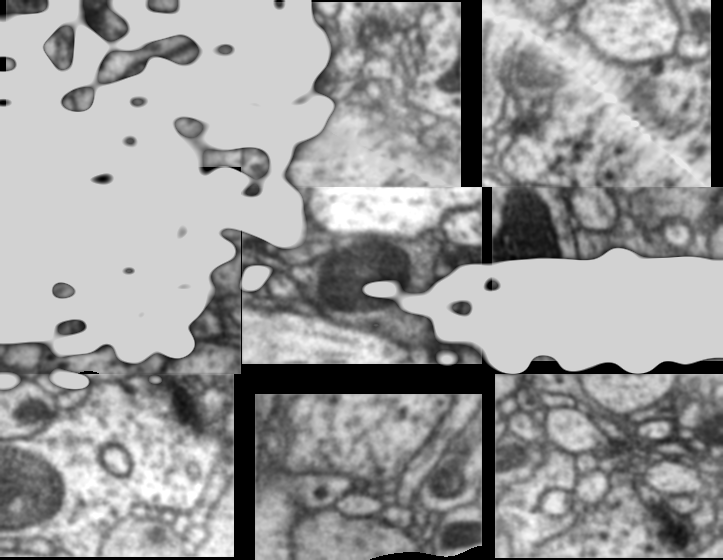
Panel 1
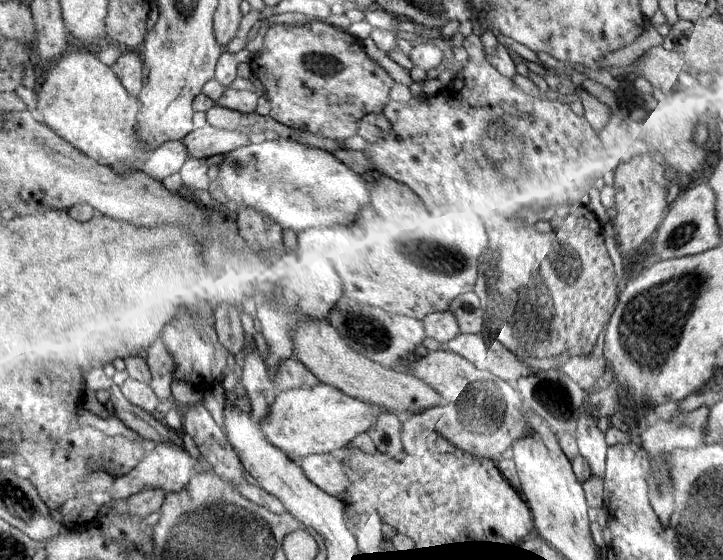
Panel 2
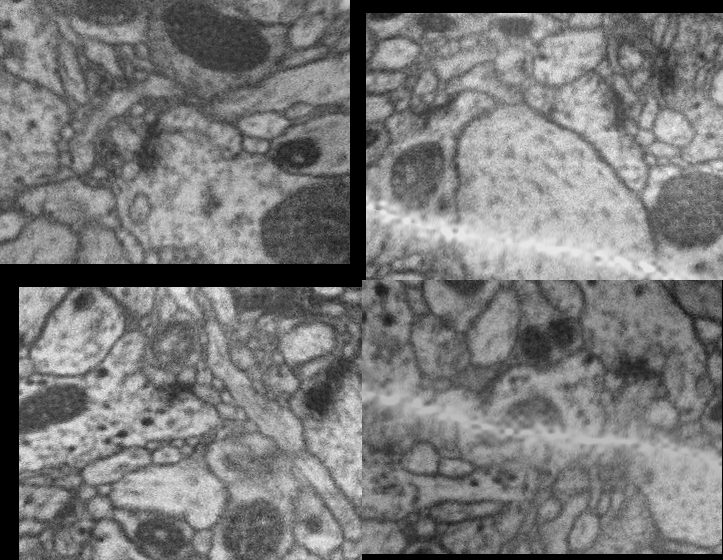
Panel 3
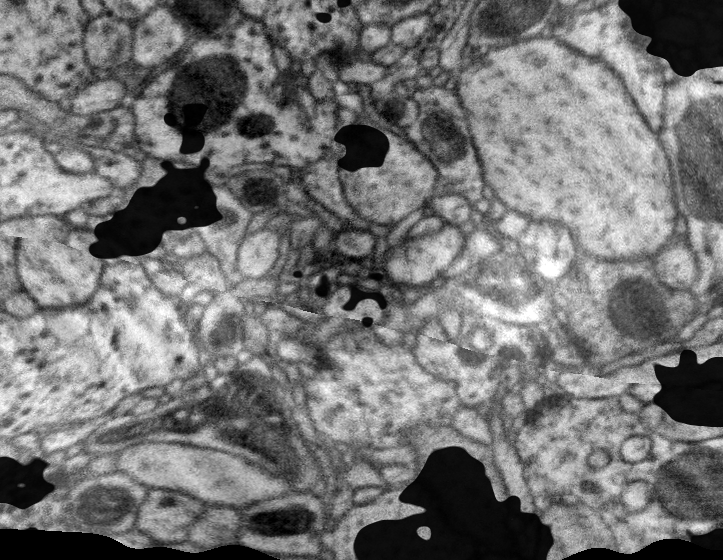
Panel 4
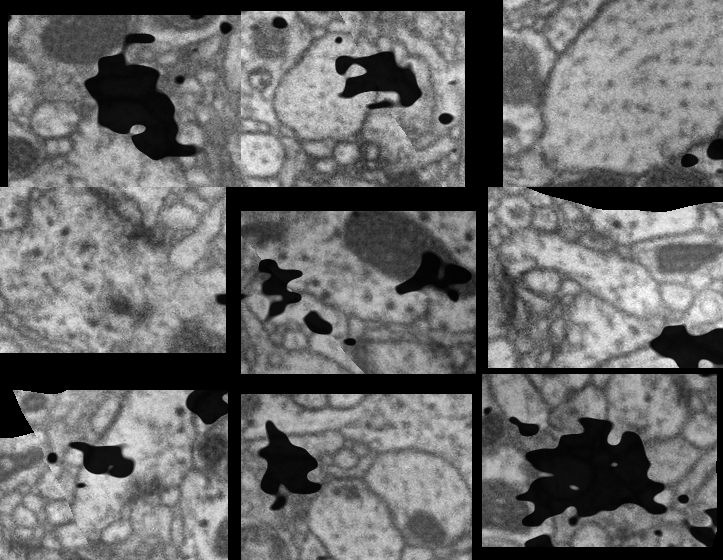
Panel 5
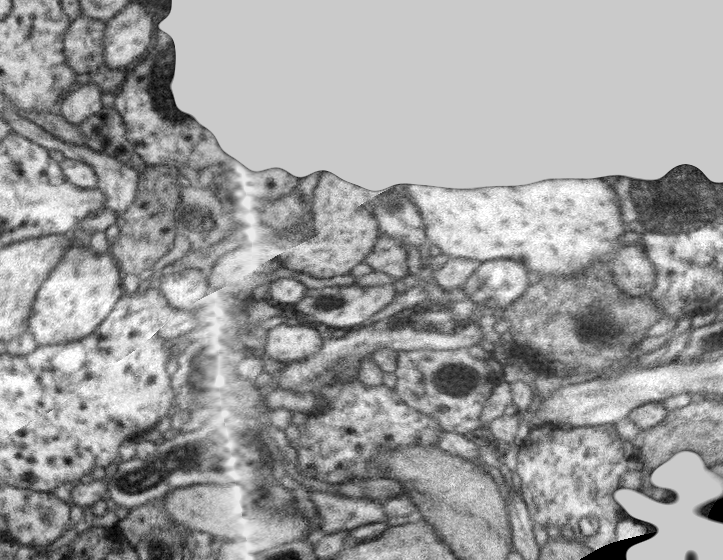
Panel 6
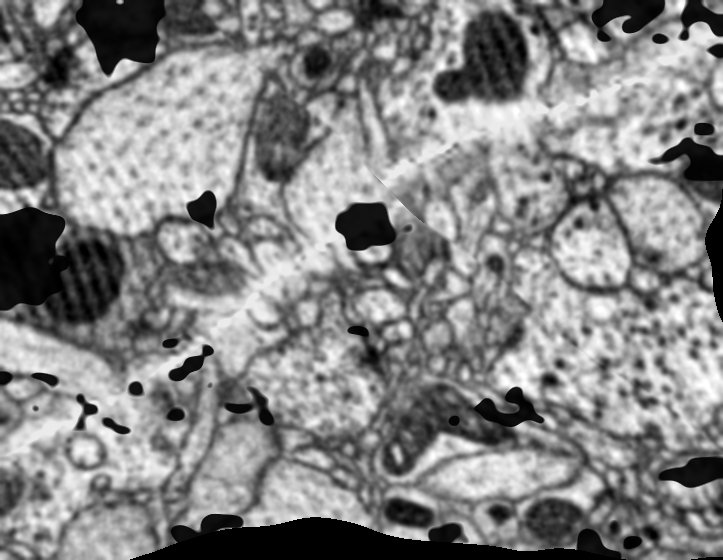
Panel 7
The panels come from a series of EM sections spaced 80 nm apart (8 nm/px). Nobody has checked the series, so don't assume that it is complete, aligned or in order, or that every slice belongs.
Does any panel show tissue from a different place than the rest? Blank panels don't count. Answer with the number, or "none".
2

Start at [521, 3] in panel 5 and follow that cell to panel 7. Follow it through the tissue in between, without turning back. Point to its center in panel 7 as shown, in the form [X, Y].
[13, 76]

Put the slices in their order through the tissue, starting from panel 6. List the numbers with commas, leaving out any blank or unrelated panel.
6, 4, 7, 1, 3, 5

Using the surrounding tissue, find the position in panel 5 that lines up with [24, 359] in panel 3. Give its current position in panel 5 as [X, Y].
[409, 547]

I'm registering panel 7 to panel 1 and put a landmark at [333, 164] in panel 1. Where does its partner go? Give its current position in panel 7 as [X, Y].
[325, 195]

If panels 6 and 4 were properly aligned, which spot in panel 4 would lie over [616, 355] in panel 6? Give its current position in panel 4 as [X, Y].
[646, 343]

